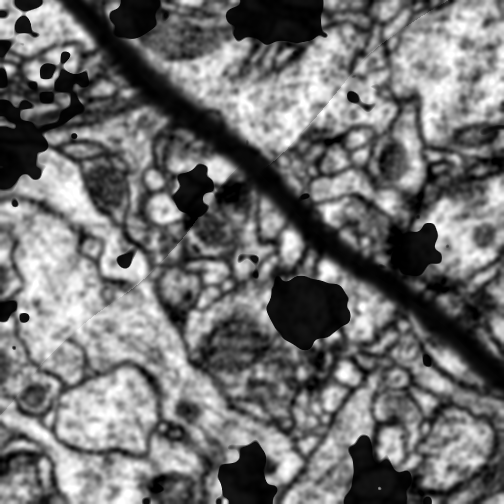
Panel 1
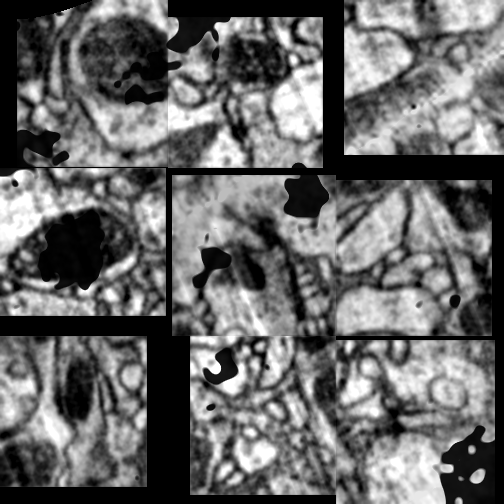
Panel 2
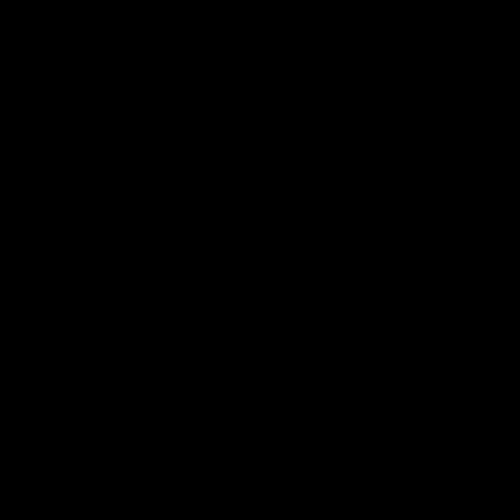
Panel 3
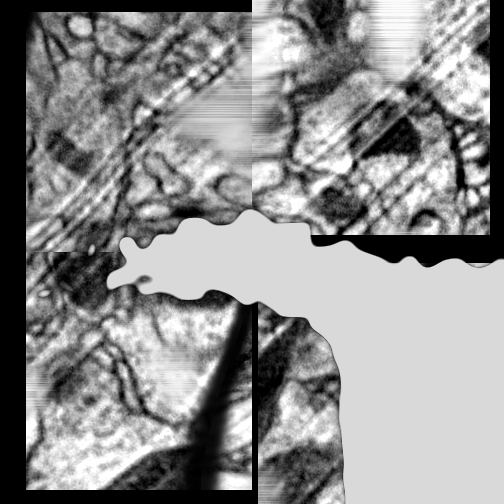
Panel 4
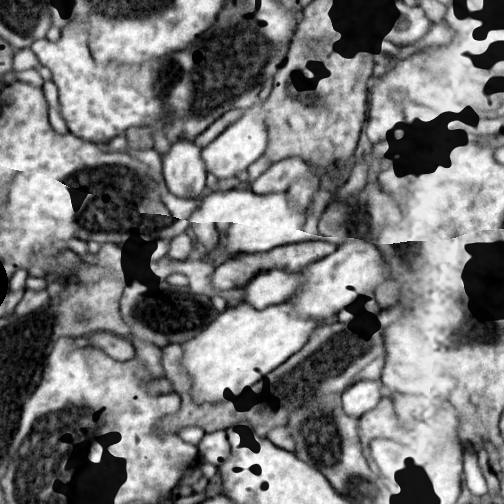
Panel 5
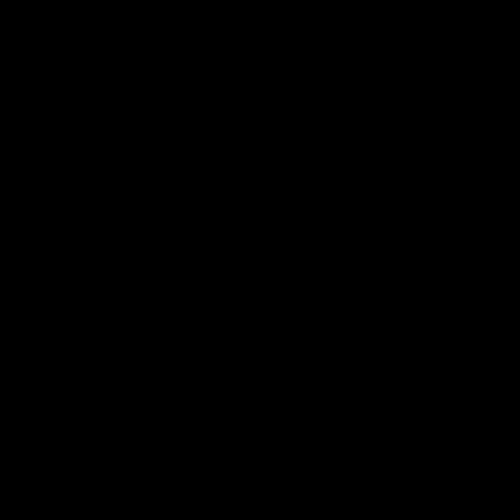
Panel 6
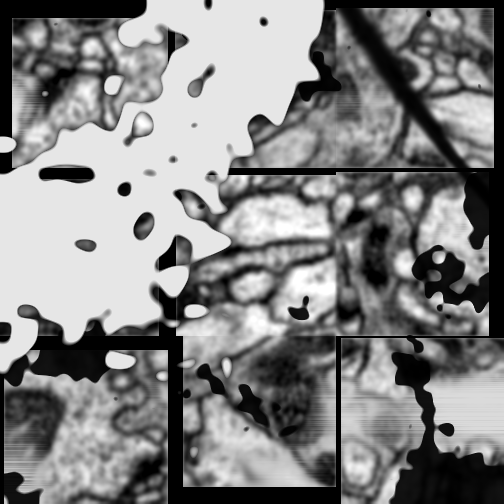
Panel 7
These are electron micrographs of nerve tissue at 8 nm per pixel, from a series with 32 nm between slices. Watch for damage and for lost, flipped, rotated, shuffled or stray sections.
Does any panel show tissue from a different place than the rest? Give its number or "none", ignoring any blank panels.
1

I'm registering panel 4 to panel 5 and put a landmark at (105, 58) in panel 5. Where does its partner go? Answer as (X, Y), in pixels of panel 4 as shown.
(173, 339)

